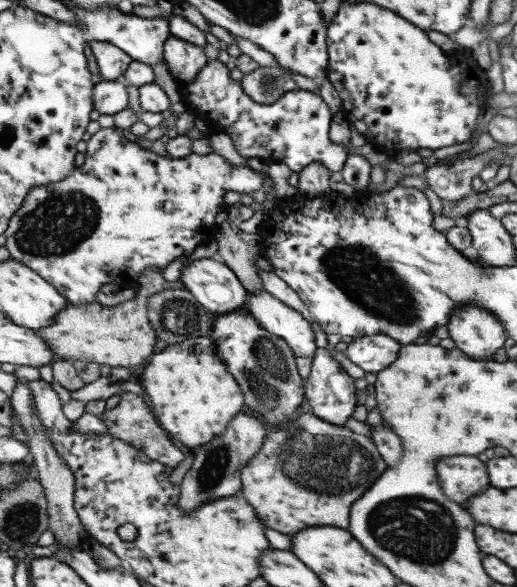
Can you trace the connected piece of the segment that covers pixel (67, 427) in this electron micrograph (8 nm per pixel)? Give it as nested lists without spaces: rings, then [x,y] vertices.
[[[38,378],[37,380],[28,381],[28,388],[32,389],[33,405],[42,425],[55,428],[63,435],[72,434],[74,422],[64,416],[62,400],[60,400],[58,392],[52,388],[52,385]]]

